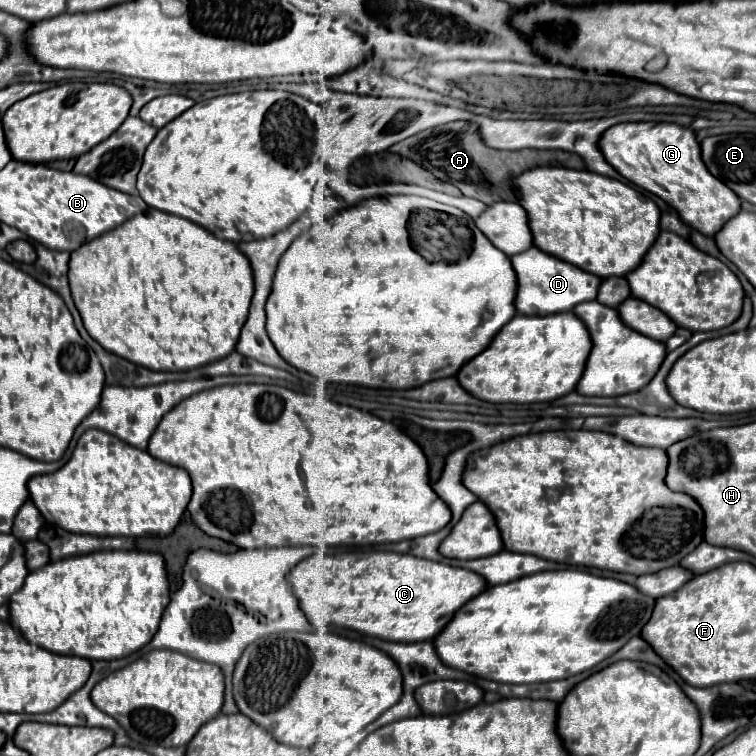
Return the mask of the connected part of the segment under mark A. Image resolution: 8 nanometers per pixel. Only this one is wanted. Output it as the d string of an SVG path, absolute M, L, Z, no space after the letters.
M457 120L451 124L435 126L429 130L423 130L415 136L405 138L403 142L397 142L391 152L397 152L417 164L421 164L425 170L435 174L439 180L449 182L457 186L465 196L471 196L475 200L481 200L483 204L495 204L499 200L509 200L511 196L501 196L501 186L503 192L511 188L513 178L523 174L529 168L535 166L567 166L567 168L585 168L583 160L579 154L573 152L561 152L561 150L521 150L521 152L503 152L489 148L481 134L477 124Z

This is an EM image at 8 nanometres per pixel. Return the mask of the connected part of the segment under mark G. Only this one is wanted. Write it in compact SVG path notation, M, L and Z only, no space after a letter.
M627 122L603 134L599 148L605 160L635 186L673 206L681 220L701 234L715 236L727 220L741 212L741 200L719 182L701 160L701 148L691 128L667 122Z

